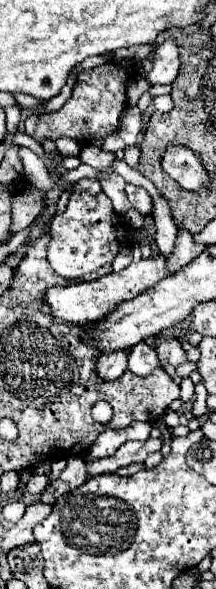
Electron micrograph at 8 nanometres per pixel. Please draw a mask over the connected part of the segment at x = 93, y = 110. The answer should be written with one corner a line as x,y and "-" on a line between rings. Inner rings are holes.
107,62
97,68
81,72
77,76
73,94
65,102
65,106
53,114
33,112
31,116
27,116
25,134
35,138
39,144
43,144
45,140
59,140
63,136
73,138
83,144
91,140
93,136
105,138
109,134
115,134
119,128
121,112
127,106
127,82
129,80
131,80
131,68
115,64
115,62

